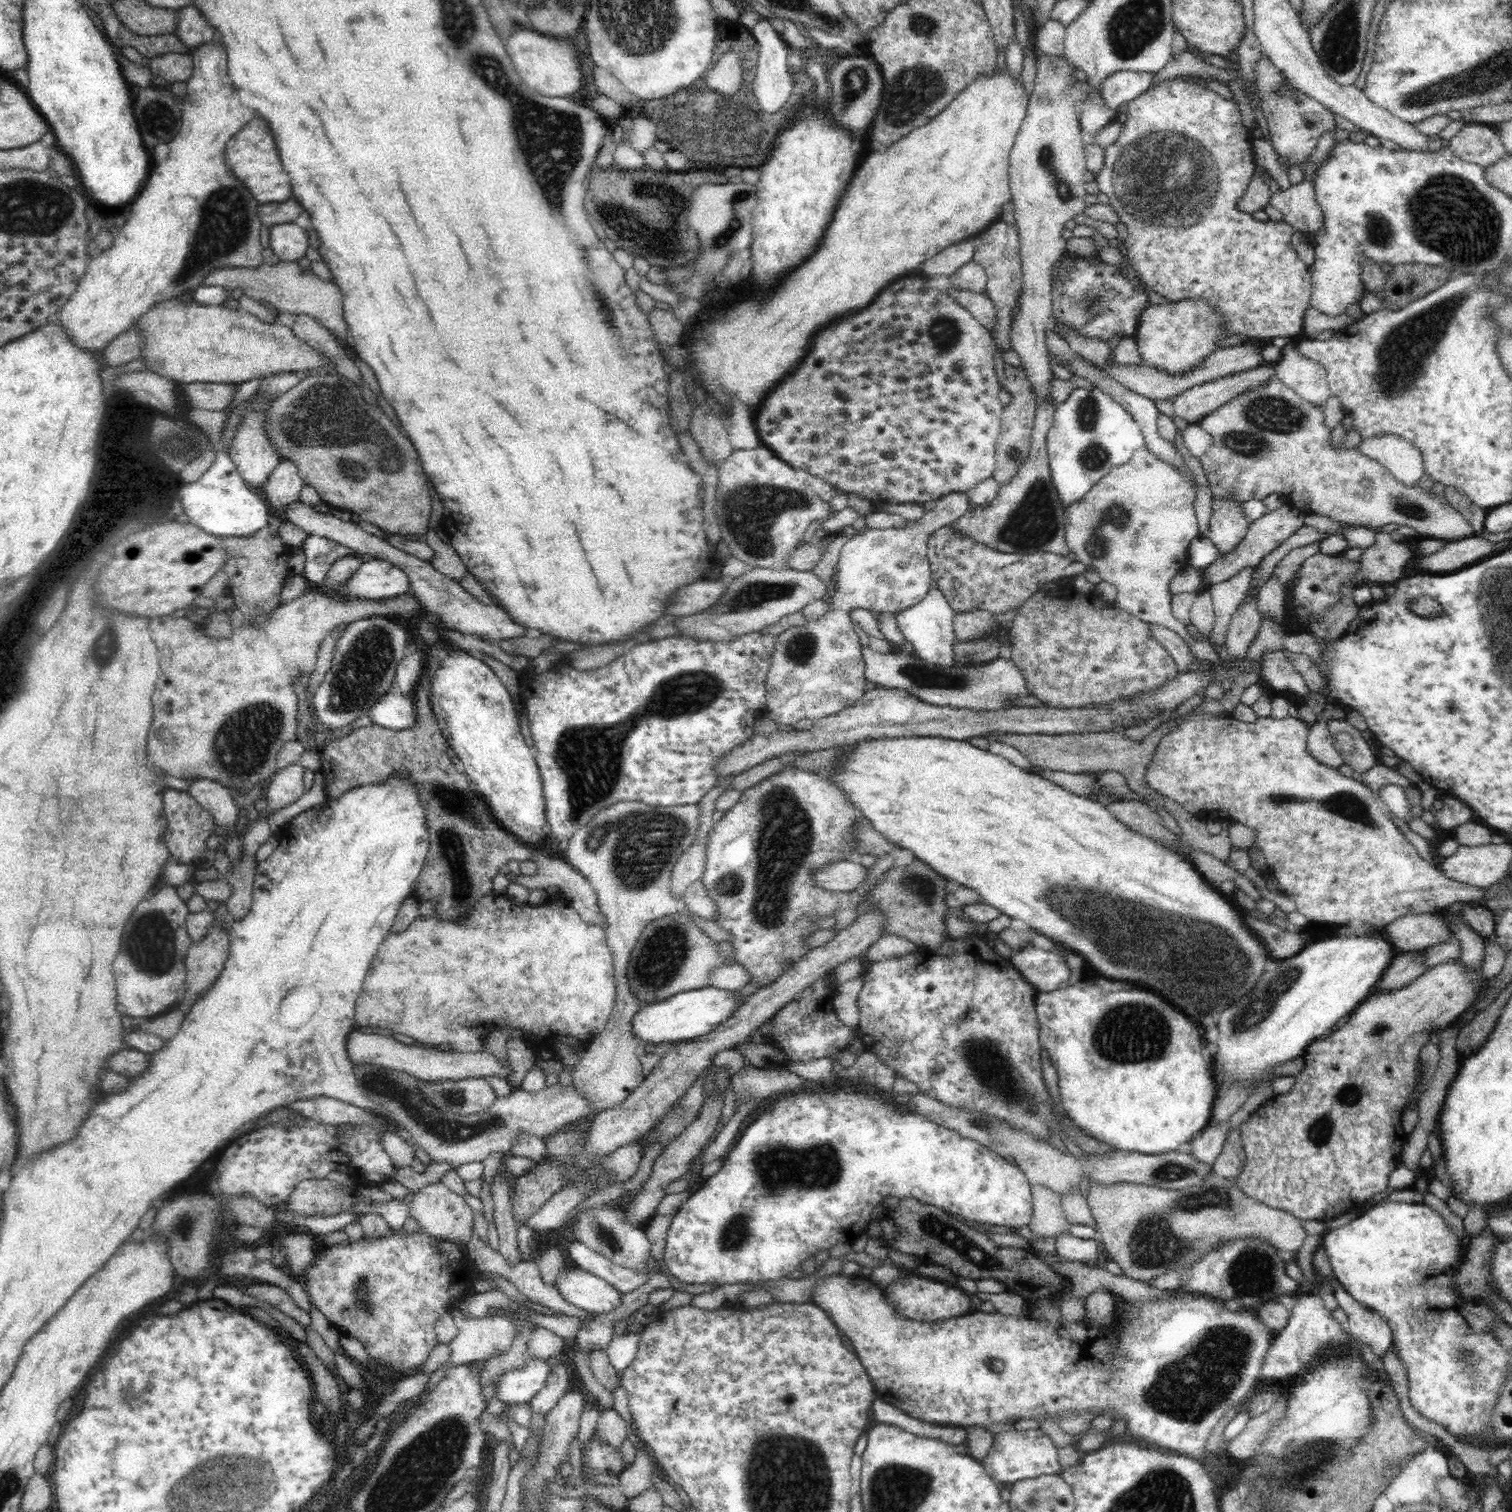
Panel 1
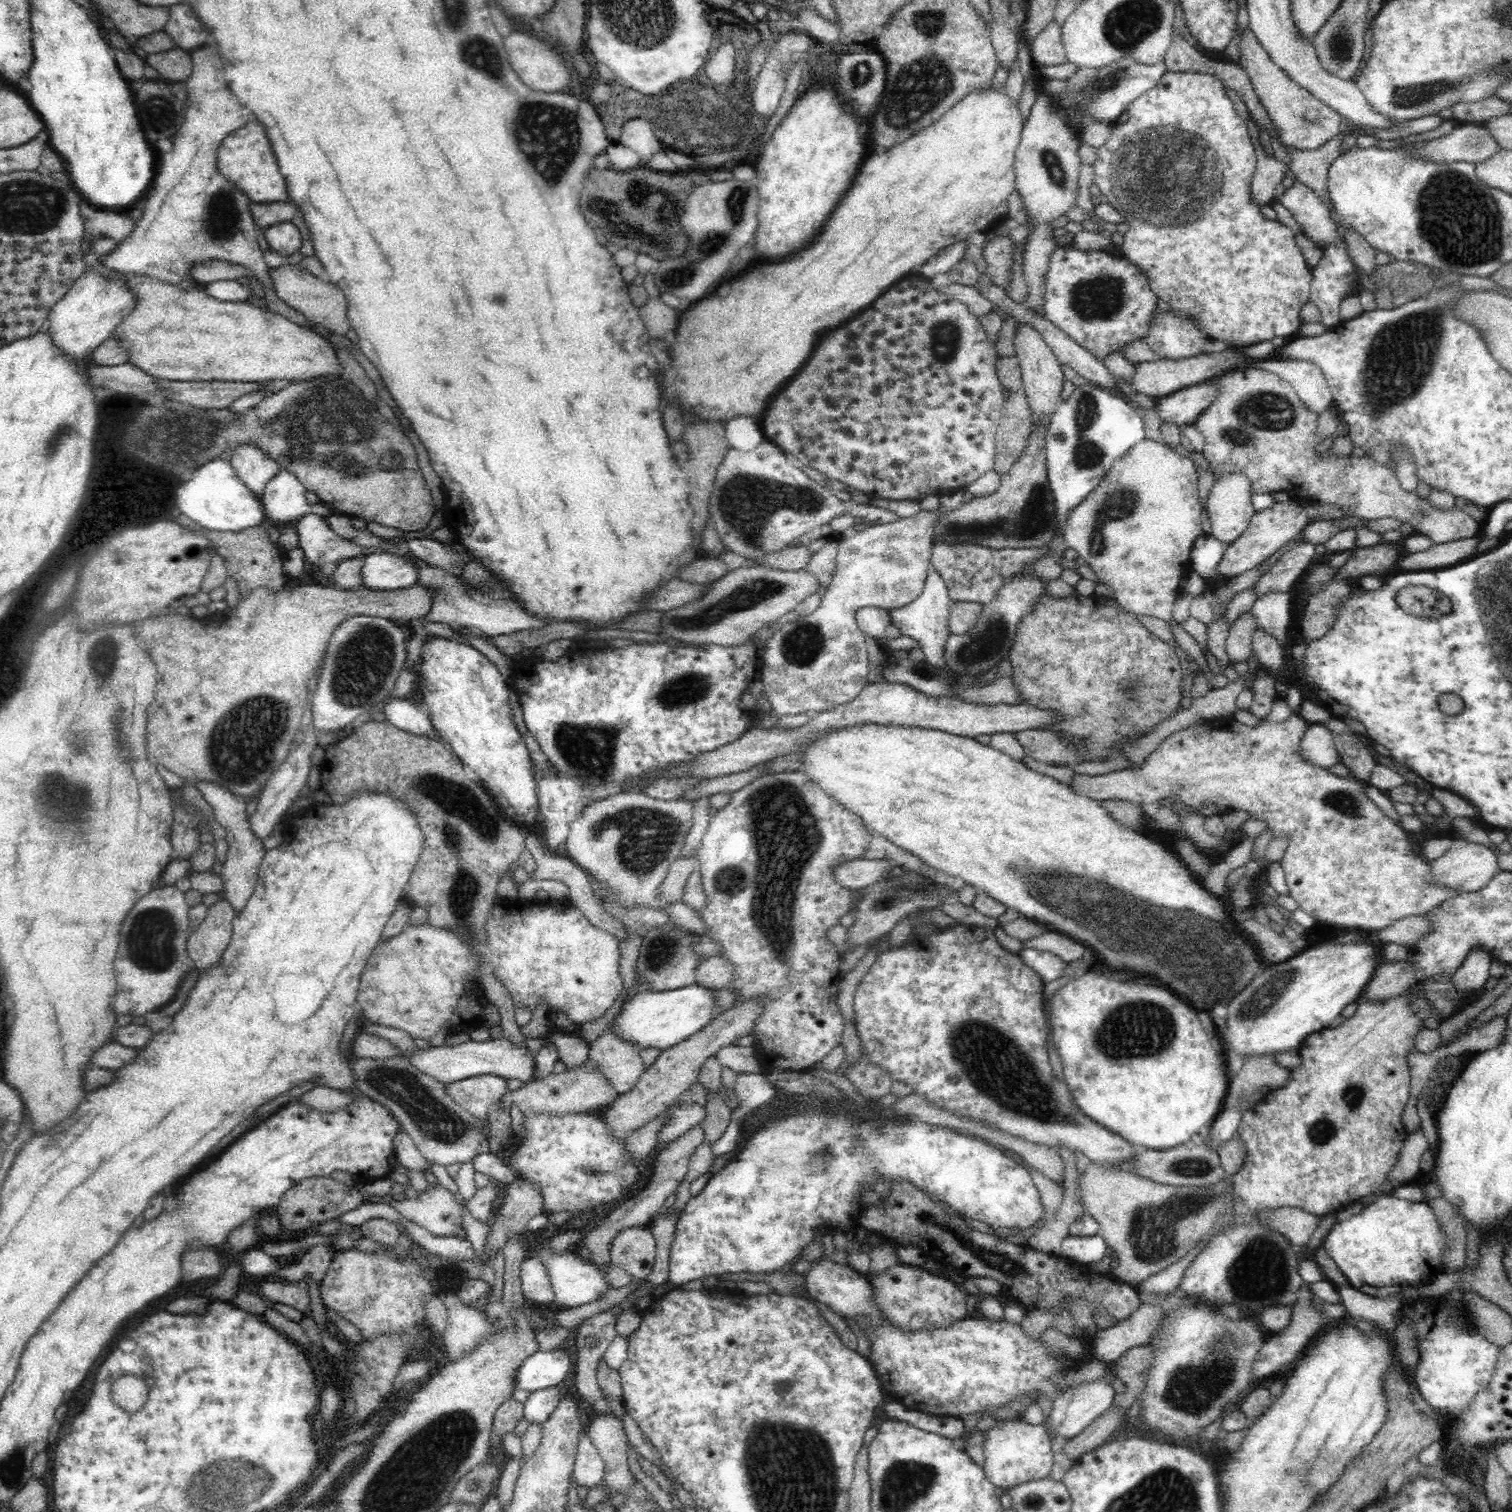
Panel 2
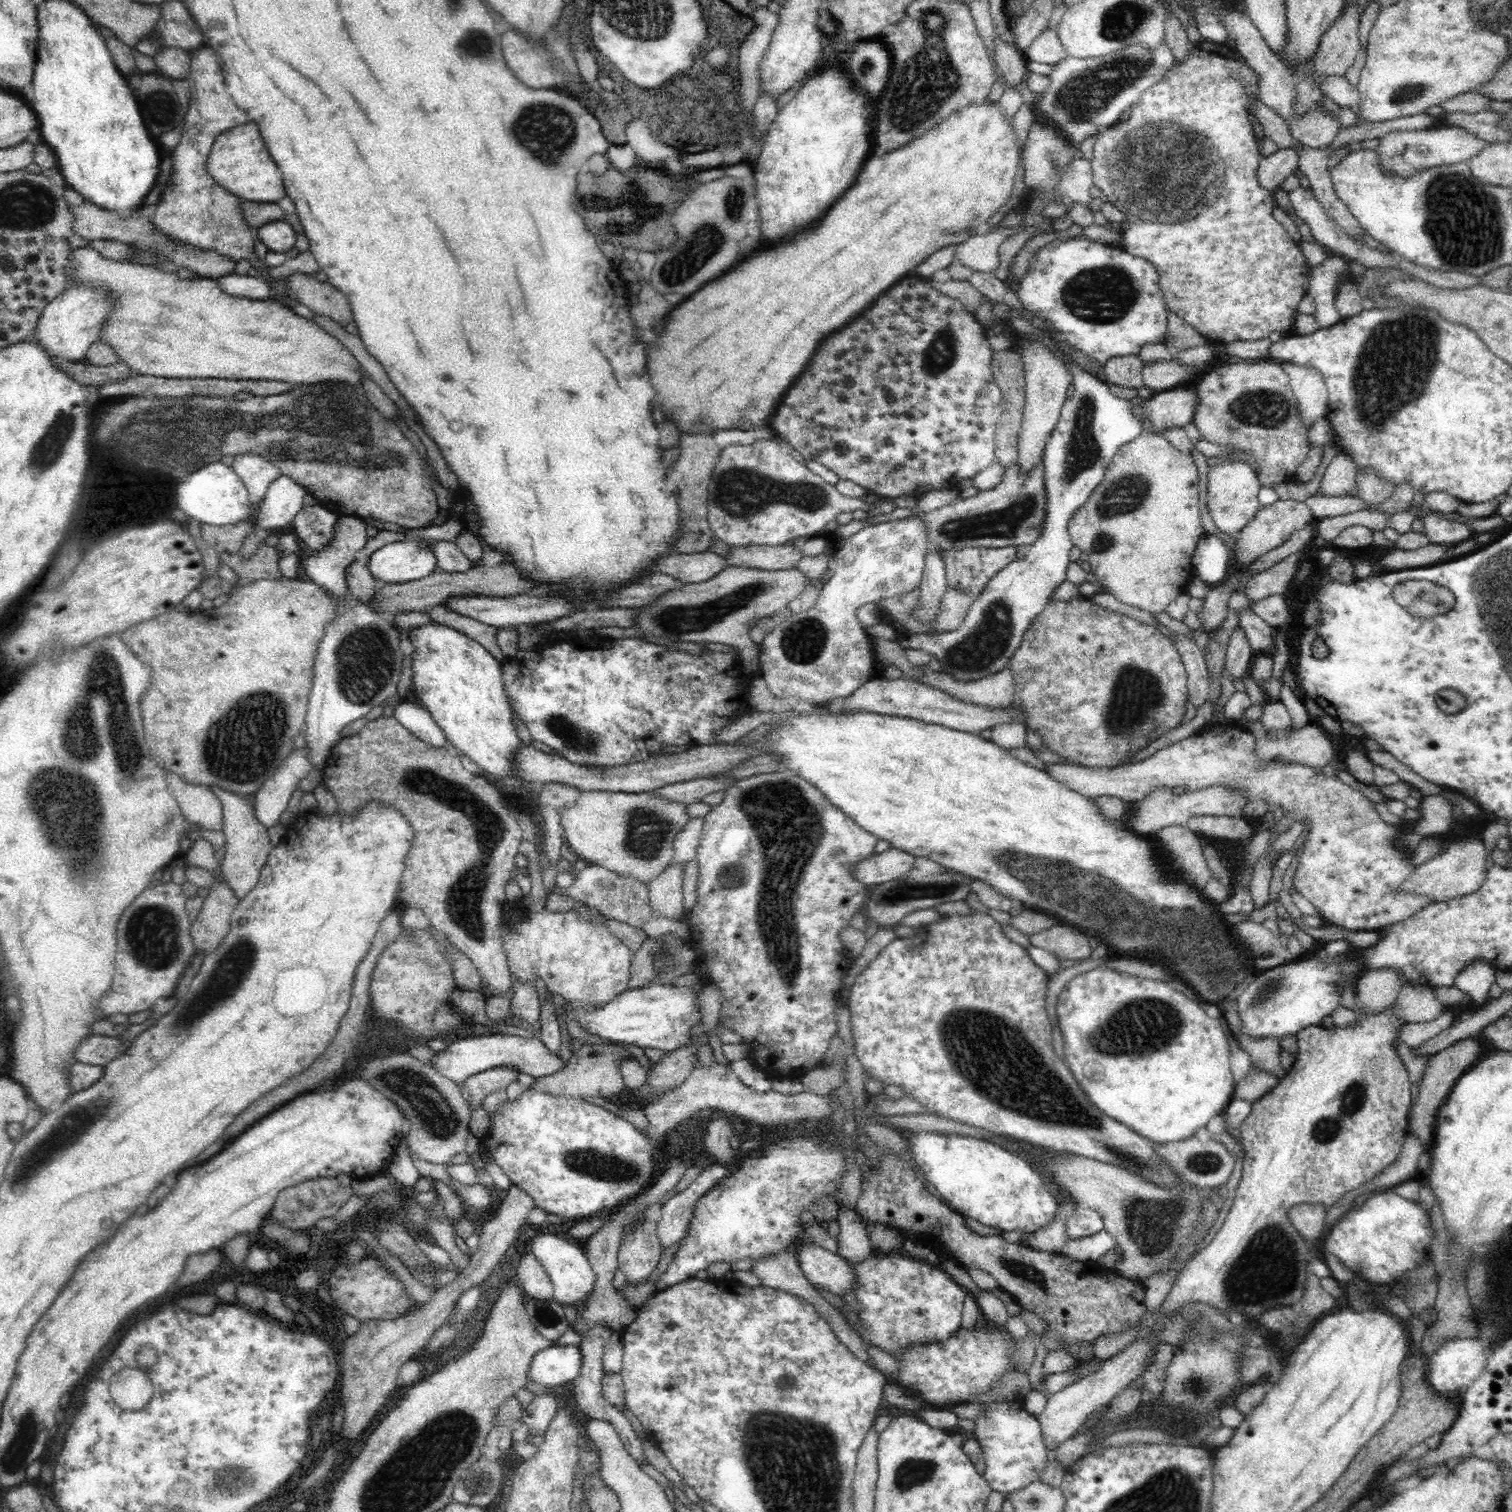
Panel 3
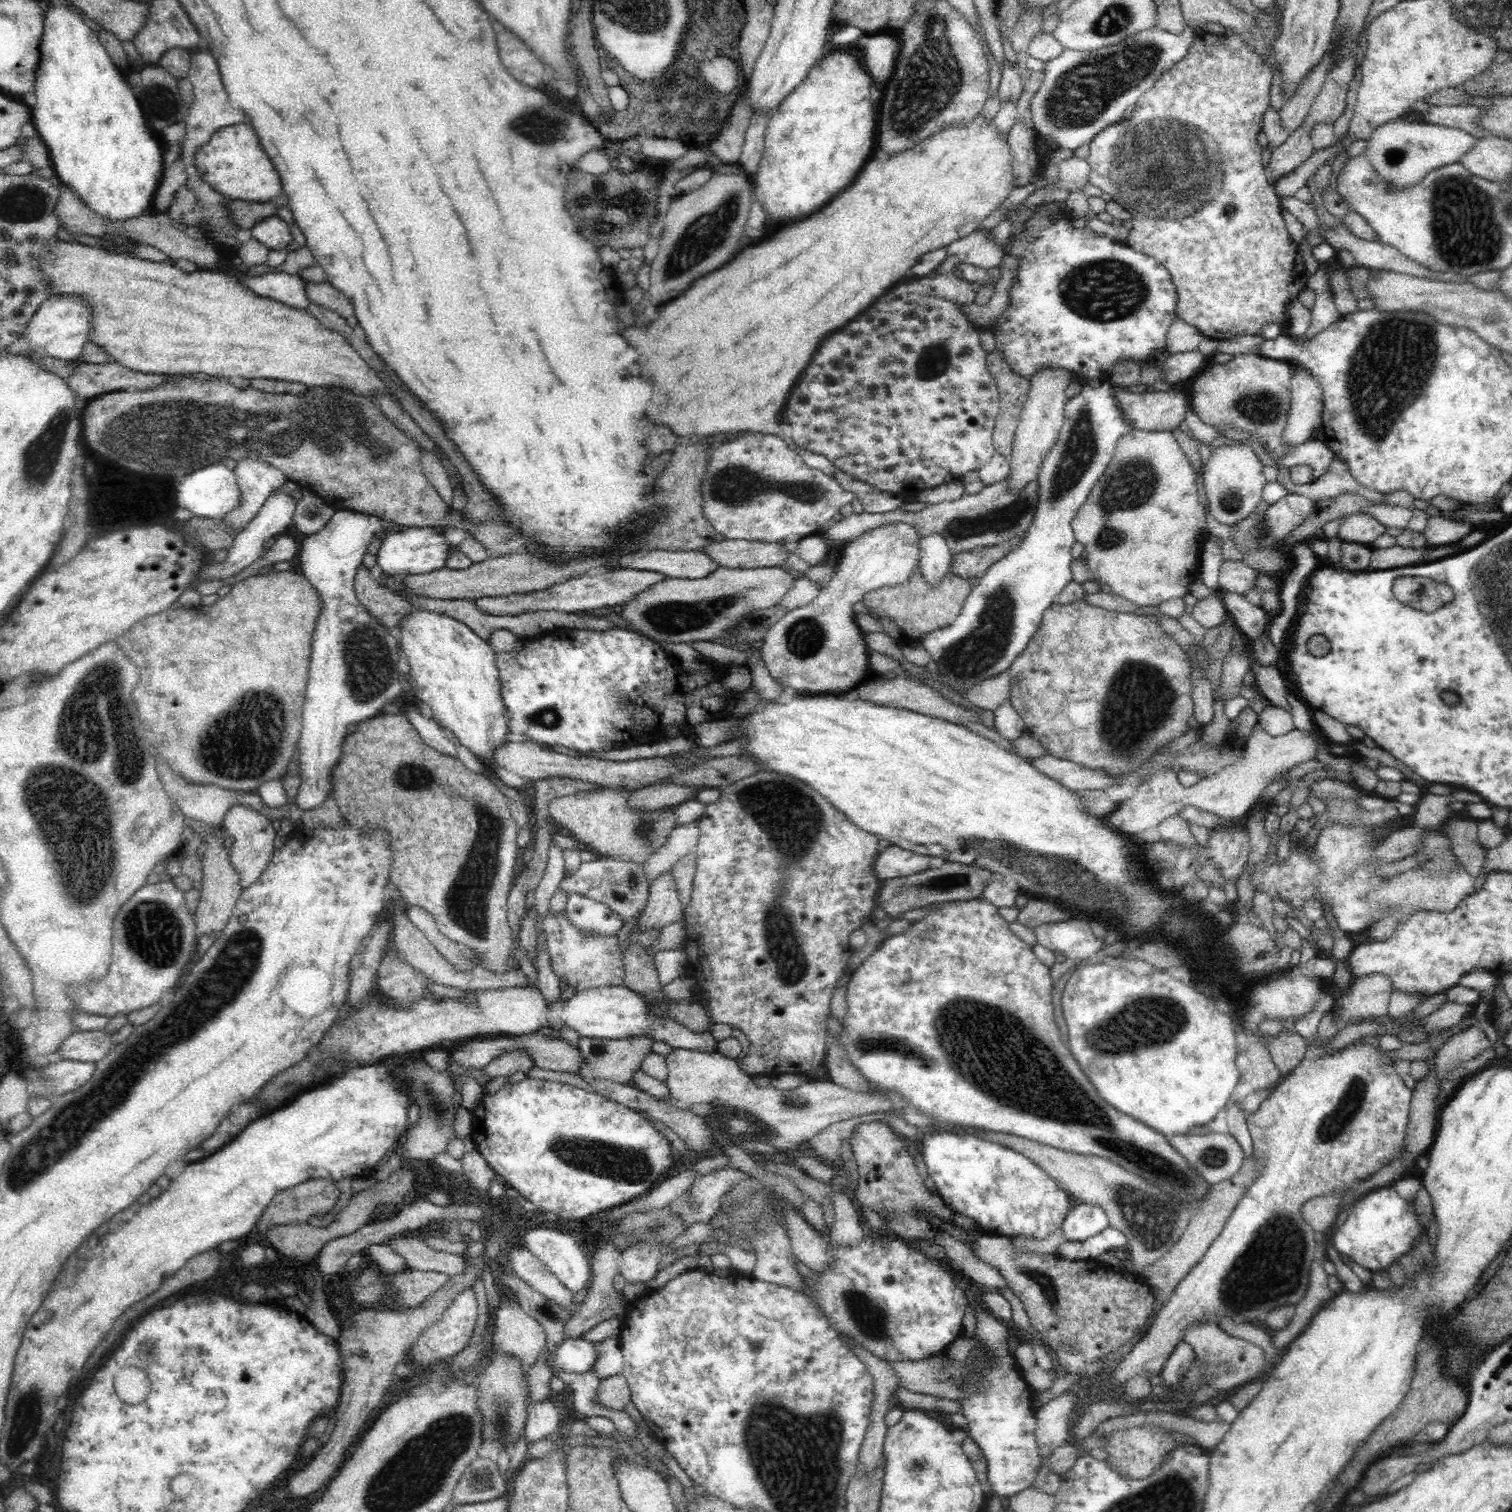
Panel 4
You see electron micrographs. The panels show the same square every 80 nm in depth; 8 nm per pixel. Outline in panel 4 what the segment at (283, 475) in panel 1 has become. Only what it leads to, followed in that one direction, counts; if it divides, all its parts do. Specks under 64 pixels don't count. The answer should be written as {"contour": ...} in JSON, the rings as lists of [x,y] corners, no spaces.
{"contour":[[[289,479],[284,482],[284,485],[280,487],[280,490],[273,491],[273,494],[268,498],[267,502],[258,512],[256,512],[255,518],[248,522],[248,525],[242,529],[235,537],[236,540],[232,545],[232,548],[227,552],[226,562],[224,564],[216,564],[216,562],[210,562],[208,566],[204,566],[199,576],[201,578],[228,578],[236,574],[236,572],[242,571],[245,567],[258,562],[262,557],[262,550],[265,548],[266,540],[275,537],[276,534],[280,534],[293,523],[293,516],[296,510],[297,500],[292,496],[293,493],[302,493],[302,486],[296,481],[290,481]]]}

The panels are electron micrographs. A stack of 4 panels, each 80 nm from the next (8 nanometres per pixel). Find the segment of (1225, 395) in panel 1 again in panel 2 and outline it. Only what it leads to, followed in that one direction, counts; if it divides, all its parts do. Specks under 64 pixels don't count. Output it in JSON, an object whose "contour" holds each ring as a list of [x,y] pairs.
{"contour":[[[1213,381],[1200,383],[1155,401],[1155,412],[1162,421],[1195,425],[1199,414],[1204,412],[1219,395],[1219,384]]]}

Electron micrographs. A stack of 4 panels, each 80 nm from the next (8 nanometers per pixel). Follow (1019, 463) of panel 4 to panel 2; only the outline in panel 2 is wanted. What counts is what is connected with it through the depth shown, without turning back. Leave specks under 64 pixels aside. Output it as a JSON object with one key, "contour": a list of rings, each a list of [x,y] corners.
{"contour":[[[1025,322],[1018,323],[1015,330],[1014,347],[1021,368],[1021,379],[1025,386],[1034,430],[1034,425],[1040,425],[1041,421],[1042,423],[1050,422],[1051,414],[1054,413],[1054,408],[1060,401],[1062,382],[1065,380],[1064,374],[1060,370],[1061,364],[1055,354],[1052,353],[1042,335],[1033,326]]]}

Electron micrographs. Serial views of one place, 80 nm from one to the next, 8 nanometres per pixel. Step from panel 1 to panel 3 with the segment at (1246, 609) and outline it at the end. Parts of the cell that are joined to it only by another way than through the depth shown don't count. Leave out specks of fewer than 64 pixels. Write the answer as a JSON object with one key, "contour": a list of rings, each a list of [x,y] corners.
{"contour":[[[1236,626],[1225,648],[1225,665],[1230,678],[1241,678],[1244,670],[1250,667],[1253,657],[1253,650],[1244,629]]]}

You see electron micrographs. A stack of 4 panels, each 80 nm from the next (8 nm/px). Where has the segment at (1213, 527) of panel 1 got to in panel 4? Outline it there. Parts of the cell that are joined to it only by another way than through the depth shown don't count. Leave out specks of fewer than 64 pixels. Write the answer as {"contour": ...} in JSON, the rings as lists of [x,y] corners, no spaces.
{"contour":[[[1222,446],[1204,466],[1204,489],[1208,509],[1216,522],[1232,528],[1238,521],[1251,515],[1263,505],[1261,497],[1267,484],[1262,474],[1262,464],[1250,446]]]}

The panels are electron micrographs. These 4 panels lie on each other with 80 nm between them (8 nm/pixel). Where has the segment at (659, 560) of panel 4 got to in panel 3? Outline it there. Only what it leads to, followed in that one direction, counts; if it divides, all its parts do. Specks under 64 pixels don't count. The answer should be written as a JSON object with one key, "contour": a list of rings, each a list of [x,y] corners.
{"contour":[[[708,550],[701,553],[680,554],[674,558],[664,558],[658,562],[656,571],[672,576],[685,583],[706,582],[713,575],[726,570],[730,565],[726,560]]]}

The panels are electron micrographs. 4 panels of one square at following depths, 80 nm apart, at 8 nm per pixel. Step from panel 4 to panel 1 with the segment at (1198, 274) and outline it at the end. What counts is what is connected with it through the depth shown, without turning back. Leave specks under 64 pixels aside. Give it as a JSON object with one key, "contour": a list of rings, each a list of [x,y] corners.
{"contour":[[[1180,78],[1166,79],[1165,82],[1154,84],[1139,98],[1126,104],[1123,116],[1124,124],[1119,137],[1114,144],[1105,149],[1105,161],[1102,170],[1096,175],[1097,185],[1101,192],[1109,198],[1110,206],[1118,213],[1121,222],[1126,225],[1128,235],[1125,239],[1125,248],[1132,266],[1136,268],[1139,277],[1149,290],[1153,290],[1172,302],[1200,298],[1212,304],[1226,316],[1228,334],[1240,334],[1246,340],[1271,340],[1276,336],[1285,338],[1300,337],[1303,330],[1303,320],[1306,309],[1310,308],[1311,276],[1308,267],[1304,265],[1296,252],[1290,246],[1290,236],[1294,231],[1288,225],[1277,222],[1257,222],[1251,214],[1238,209],[1239,198],[1246,192],[1247,186],[1253,179],[1257,157],[1252,152],[1254,137],[1251,130],[1242,123],[1242,114],[1236,103],[1224,100],[1210,90],[1204,90],[1196,84],[1181,82]]]}

